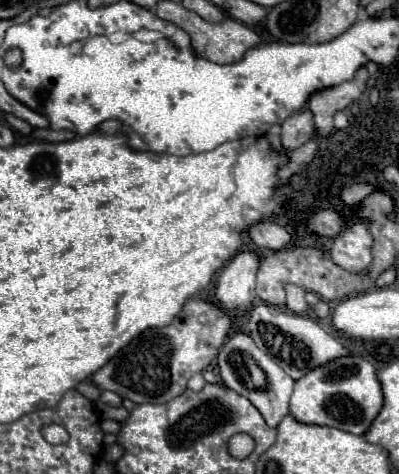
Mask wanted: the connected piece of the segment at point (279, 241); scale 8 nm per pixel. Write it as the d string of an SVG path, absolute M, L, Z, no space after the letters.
M263 220L255 226L251 226L249 236L257 246L267 248L267 250L275 250L275 252L283 250L291 240L291 234L283 226L275 224L275 222L271 224L269 220Z

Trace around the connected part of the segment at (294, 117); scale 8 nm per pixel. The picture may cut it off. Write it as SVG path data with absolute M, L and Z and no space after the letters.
M303 108L291 114L281 124L281 142L283 148L295 150L303 146L307 140L313 140L313 112L309 108Z

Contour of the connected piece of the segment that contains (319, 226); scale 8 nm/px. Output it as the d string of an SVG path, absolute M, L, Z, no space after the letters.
M319 210L309 218L307 230L317 232L319 236L337 236L343 228L343 216L333 210Z

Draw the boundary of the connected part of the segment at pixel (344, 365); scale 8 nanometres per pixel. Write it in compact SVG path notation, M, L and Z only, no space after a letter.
M343 356L325 366L313 368L295 382L291 396L291 414L305 424L333 426L351 434L363 436L373 424L383 406L383 392L377 380L377 370L371 362L359 356Z

